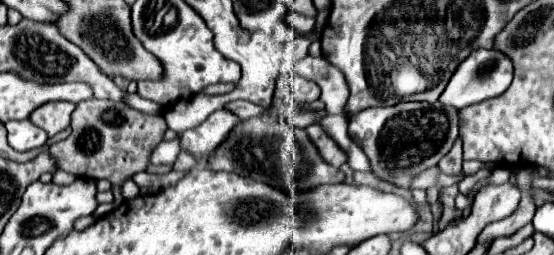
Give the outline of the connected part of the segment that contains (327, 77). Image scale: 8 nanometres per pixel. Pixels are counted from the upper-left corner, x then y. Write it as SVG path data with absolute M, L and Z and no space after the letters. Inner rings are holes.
M306 56L296 60L294 72L320 86L322 90L320 100L326 104L326 112L345 116L344 107L348 100L348 86L346 86L344 74L336 66L328 64L328 60L324 58Z

